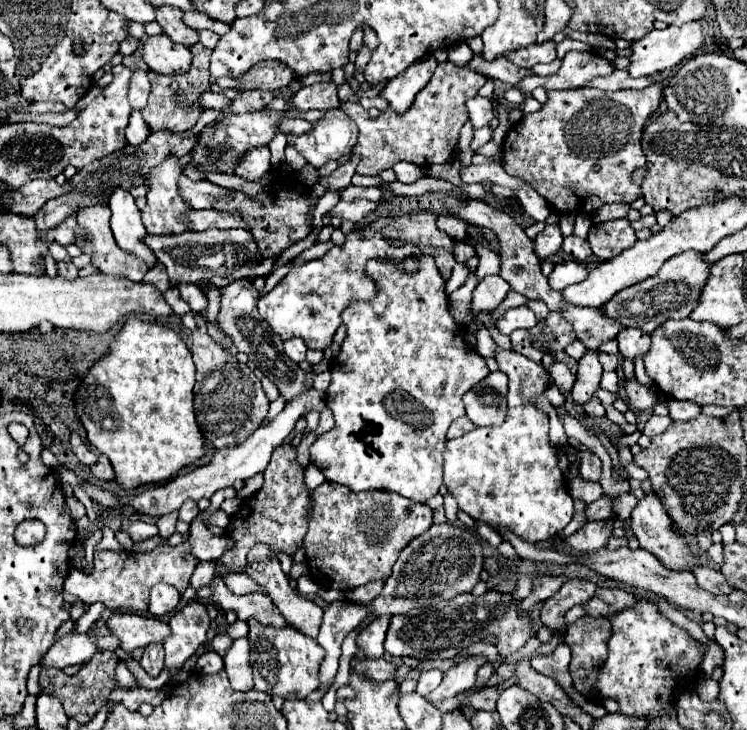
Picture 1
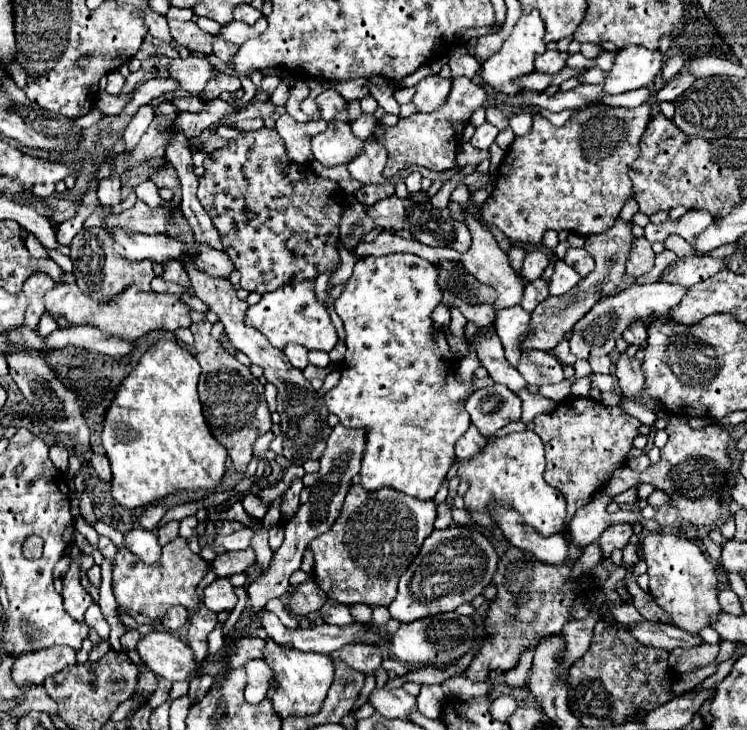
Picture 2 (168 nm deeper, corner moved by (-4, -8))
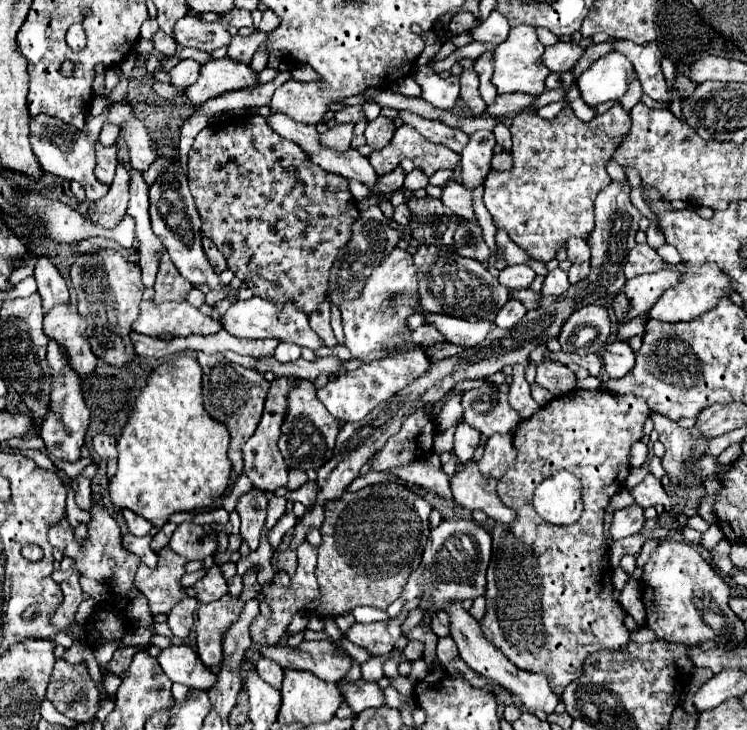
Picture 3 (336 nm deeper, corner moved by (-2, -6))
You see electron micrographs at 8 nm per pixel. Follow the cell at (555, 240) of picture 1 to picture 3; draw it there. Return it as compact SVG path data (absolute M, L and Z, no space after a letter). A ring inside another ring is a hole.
M514 265L514 267L504 267L498 275L498 281L508 287L508 289L524 289L534 281L536 273L528 265Z

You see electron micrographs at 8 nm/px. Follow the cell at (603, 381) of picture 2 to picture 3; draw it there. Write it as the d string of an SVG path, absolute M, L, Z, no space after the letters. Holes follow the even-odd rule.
M588 375L586 379L578 379L578 381L576 381L576 389L590 389L590 391L598 391L600 387L602 387L600 377L592 377L592 375Z

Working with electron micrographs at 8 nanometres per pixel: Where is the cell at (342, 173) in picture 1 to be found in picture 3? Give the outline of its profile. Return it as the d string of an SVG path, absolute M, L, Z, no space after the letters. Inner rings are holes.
M378 117L378 119L374 119L374 121L370 121L368 123L368 127L366 127L366 131L364 131L364 135L366 135L366 143L374 149L374 151L378 151L378 149L382 149L382 147L386 147L386 143L390 143L390 139L392 139L392 135L394 135L394 123L390 121L390 119L386 119L386 117Z

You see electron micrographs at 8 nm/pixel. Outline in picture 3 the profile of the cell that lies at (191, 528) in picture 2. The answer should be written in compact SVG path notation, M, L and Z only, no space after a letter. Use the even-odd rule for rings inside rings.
M184 521L178 525L170 539L170 549L186 559L204 559L214 553L216 543L204 533L204 529L196 523Z

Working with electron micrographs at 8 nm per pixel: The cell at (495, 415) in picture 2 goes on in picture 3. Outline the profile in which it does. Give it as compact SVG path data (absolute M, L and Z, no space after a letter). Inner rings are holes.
M492 387L470 389L462 395L464 421L478 429L482 435L508 433L520 423L520 415L510 407L508 395Z

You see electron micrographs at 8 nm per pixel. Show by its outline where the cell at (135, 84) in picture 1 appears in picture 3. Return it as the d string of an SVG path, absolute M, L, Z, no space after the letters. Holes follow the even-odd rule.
M118 163L116 177L110 185L110 191L106 193L106 197L102 197L90 205L90 209L88 209L90 219L102 227L114 227L126 215L128 191L130 191L128 167L124 163Z

